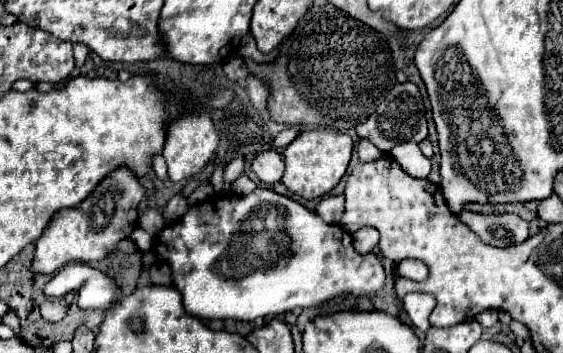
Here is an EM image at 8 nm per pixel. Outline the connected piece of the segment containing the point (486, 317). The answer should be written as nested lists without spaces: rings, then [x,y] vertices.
[[[486,310],[478,314],[475,319],[483,326],[483,327],[492,327],[495,325],[499,318],[499,311],[497,310]]]

